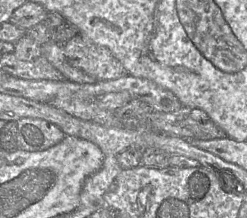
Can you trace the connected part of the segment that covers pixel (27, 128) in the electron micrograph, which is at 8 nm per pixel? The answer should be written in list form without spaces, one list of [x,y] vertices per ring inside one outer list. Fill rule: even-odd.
[[[21,118],[16,121],[19,149],[46,150],[63,140],[65,133],[55,124],[40,118]]]

